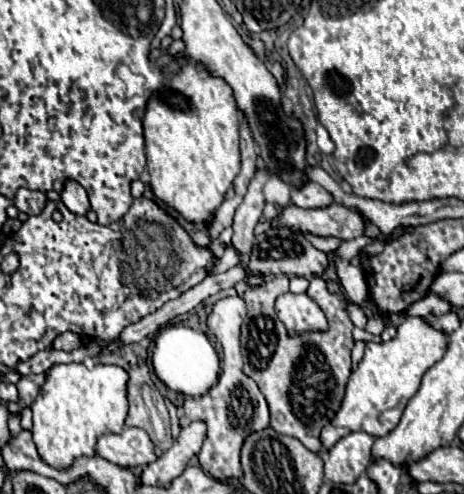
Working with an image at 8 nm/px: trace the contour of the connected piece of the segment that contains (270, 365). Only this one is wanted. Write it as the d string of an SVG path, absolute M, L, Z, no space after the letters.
M273 276L267 278L261 286L249 288L243 294L243 300L247 304L249 316L247 322L243 322L243 332L241 332L241 352L243 352L243 374L253 378L259 384L259 390L263 392L269 410L271 410L271 428L279 434L289 434L295 436L297 440L303 442L305 448L311 452L319 452L319 432L321 428L333 418L333 414L339 410L341 400L343 400L343 384L347 384L347 378L351 374L351 350L355 346L355 340L351 336L353 324L345 312L345 298L341 294L331 294L325 288L325 280L321 276L313 276L309 280L307 296L311 296L319 308L323 308L323 314L327 316L329 328L327 332L301 332L299 336L291 336L287 328L283 328L283 322L275 316L275 300L283 294L289 292L289 278L287 276Z

